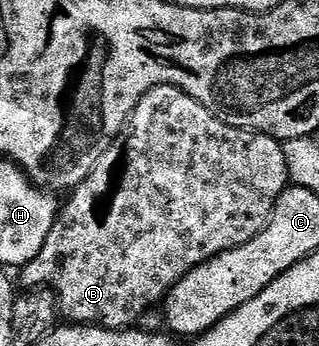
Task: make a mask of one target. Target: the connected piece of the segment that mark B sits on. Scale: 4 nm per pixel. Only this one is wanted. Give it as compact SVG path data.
M155 86L141 96L139 103L127 117L127 123L123 125L122 132L112 140L107 151L99 157L93 172L89 172L84 182L70 191L68 198L71 199L62 203L59 218L53 224L53 230L49 232L45 244L41 244L41 252L37 252L37 256L33 256L33 260L29 260L29 264L22 267L24 287L50 290L55 296L55 301L59 303L60 315L64 319L67 317L68 323L80 326L104 326L107 330L125 330L134 327L138 323L135 321L150 306L158 307L166 299L167 293L193 268L197 268L205 260L229 248L237 248L253 240L253 236L261 233L267 227L267 222L275 210L281 192L286 190L288 185L285 152L283 143L279 139L233 128L217 116L213 116L213 112L209 112L201 103L183 94L177 88Z

